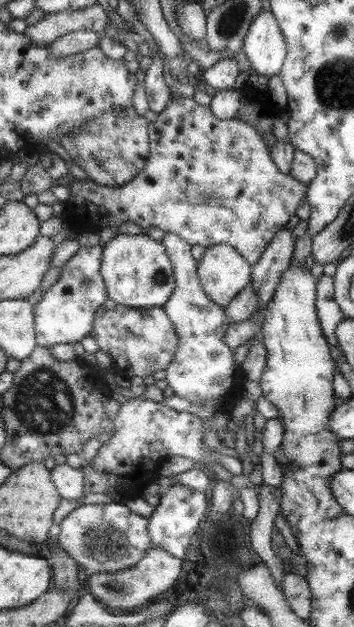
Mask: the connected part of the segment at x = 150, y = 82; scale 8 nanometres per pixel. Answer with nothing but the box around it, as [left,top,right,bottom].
[143,55,172,114]

